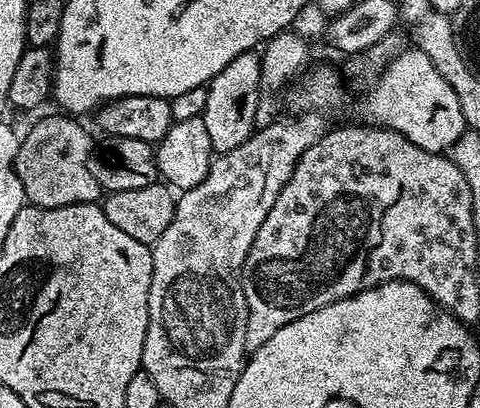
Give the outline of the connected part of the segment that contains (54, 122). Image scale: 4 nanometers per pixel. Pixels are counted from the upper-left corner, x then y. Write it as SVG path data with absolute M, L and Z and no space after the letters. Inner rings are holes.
M72 115L44 117L23 134L16 156L16 177L22 183L24 196L43 209L67 205L90 205L99 202L102 190L90 171L94 140Z

